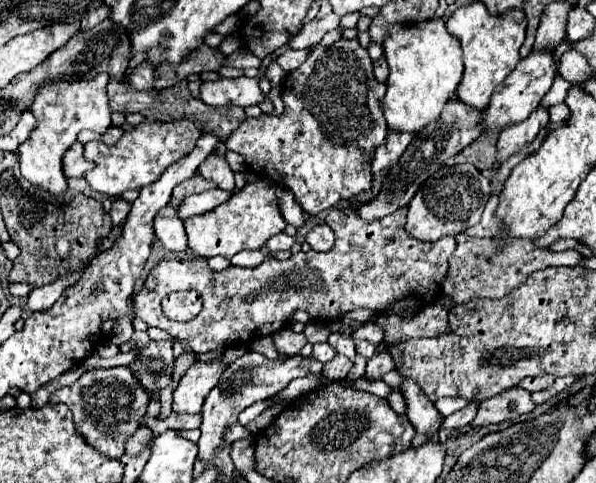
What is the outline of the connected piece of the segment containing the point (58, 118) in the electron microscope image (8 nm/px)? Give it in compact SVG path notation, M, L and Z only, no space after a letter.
M99 75L91 83L45 83L45 87L41 87L29 109L37 119L37 129L19 147L21 173L31 185L47 191L57 199L65 197L67 177L61 165L65 151L77 141L77 135L83 129L103 135L111 127L111 111L105 91L107 81L109 77Z

